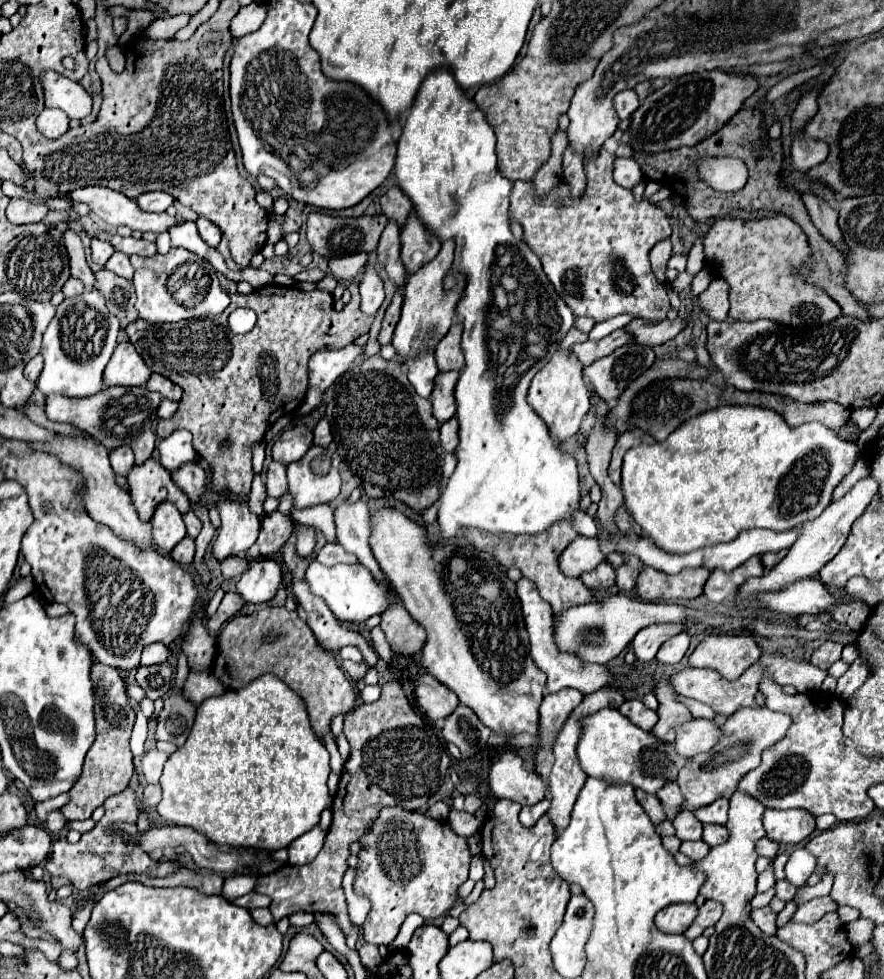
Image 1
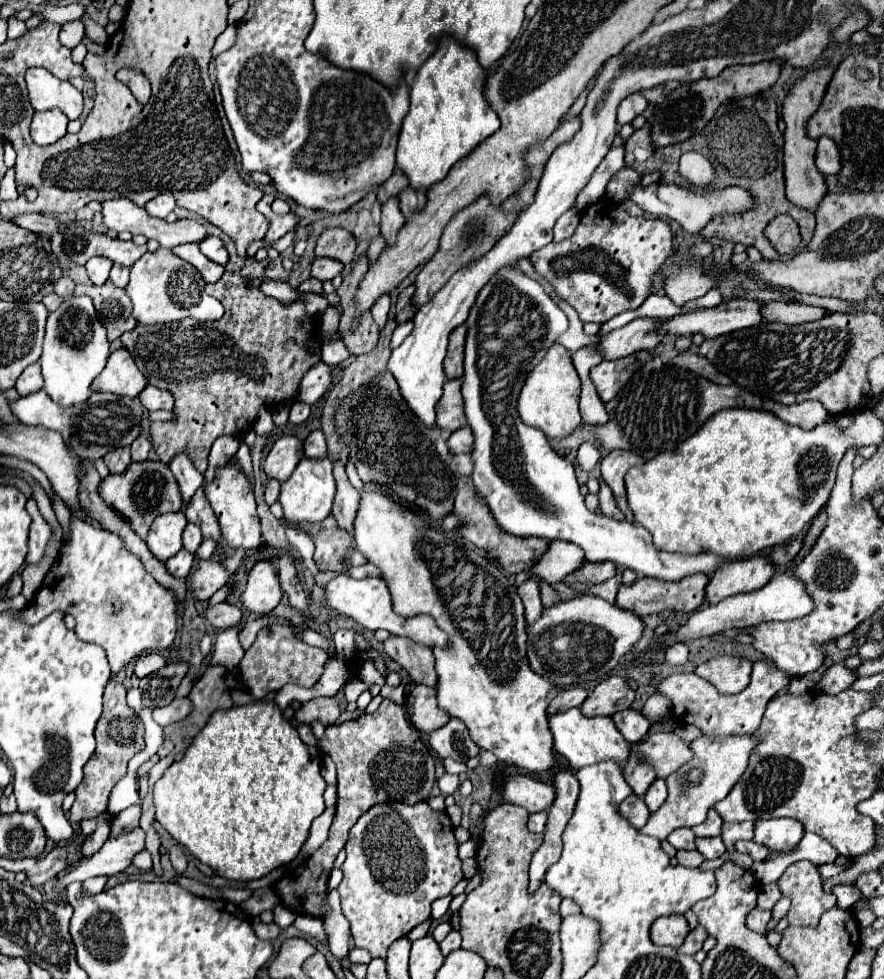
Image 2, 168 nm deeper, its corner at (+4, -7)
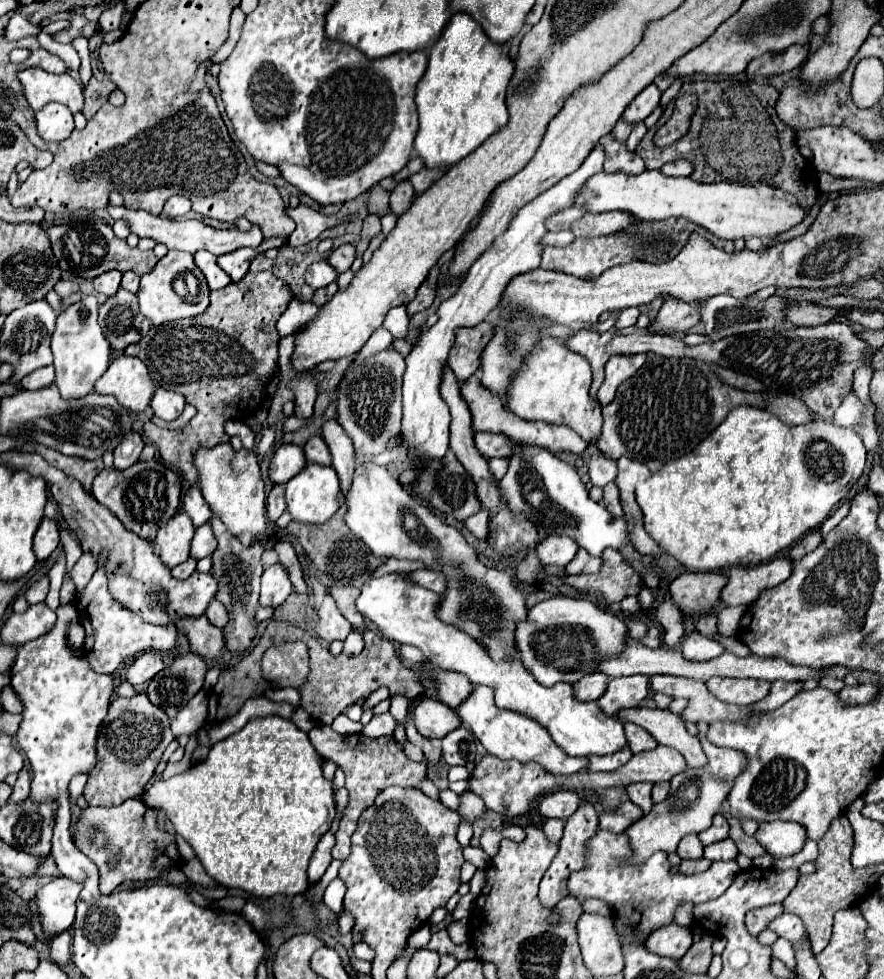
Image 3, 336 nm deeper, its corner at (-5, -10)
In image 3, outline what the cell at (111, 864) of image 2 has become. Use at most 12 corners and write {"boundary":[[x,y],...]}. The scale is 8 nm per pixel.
{"boundary":[[55,878],[35,892],[47,938],[73,926],[79,884]]}

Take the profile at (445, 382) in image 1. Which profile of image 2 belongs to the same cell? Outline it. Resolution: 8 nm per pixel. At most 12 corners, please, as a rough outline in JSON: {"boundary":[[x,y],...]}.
{"boundary":[[460,379],[444,385],[436,425],[452,433],[466,425]]}

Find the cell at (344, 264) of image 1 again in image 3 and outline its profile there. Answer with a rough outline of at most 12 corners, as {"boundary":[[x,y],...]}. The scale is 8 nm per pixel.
{"boundary":[[313,262],[305,282],[317,290],[337,280],[327,262]]}

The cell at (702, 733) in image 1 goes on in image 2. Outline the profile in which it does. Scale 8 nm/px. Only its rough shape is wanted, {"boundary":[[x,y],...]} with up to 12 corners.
{"boundary":[[672,731],[646,737],[644,761],[662,779],[694,757]]}

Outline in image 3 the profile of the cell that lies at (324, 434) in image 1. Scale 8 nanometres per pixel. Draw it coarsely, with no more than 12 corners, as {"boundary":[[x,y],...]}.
{"boundary":[[321,436],[303,446],[307,462],[331,466],[331,454]]}

